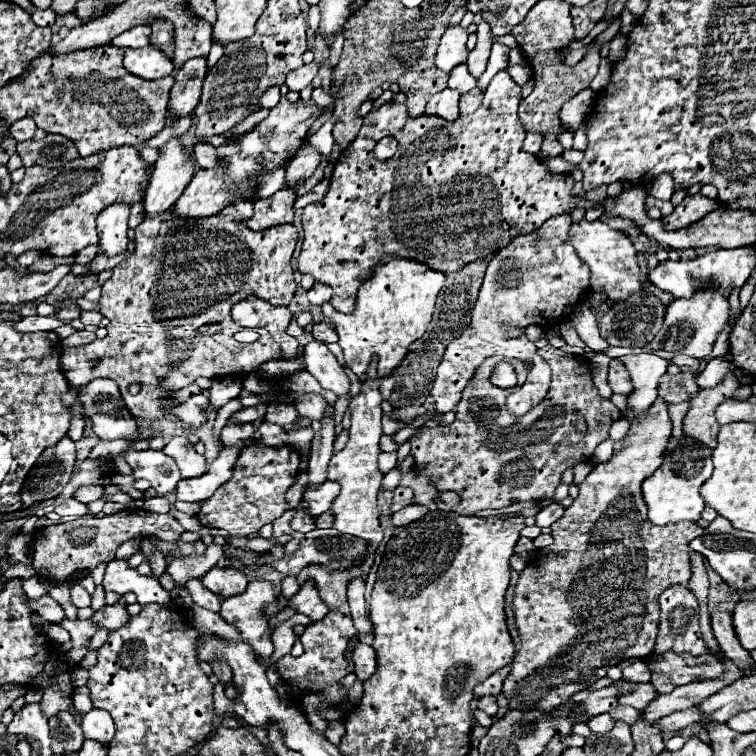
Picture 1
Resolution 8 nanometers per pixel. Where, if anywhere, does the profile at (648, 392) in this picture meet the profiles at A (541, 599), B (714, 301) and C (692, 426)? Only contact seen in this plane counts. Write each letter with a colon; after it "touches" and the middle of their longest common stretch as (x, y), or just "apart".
A: touches (645, 413)
B: touches (655, 353)
C: apart

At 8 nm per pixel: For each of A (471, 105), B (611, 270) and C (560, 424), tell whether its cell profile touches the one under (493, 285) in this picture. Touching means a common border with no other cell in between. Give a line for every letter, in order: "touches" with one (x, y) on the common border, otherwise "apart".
A: apart
B: touches (578, 255)
C: touches (499, 356)

